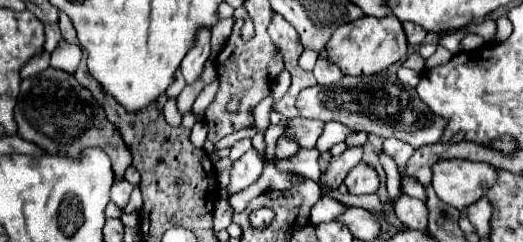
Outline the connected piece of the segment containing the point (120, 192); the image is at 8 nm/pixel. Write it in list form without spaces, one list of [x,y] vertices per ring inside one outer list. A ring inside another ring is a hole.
[[[121,179],[121,181],[117,181],[117,183],[113,185],[111,201],[113,201],[119,209],[123,209],[123,207],[129,203],[129,195],[131,195],[131,191],[133,191],[133,185],[127,183],[125,179]]]

